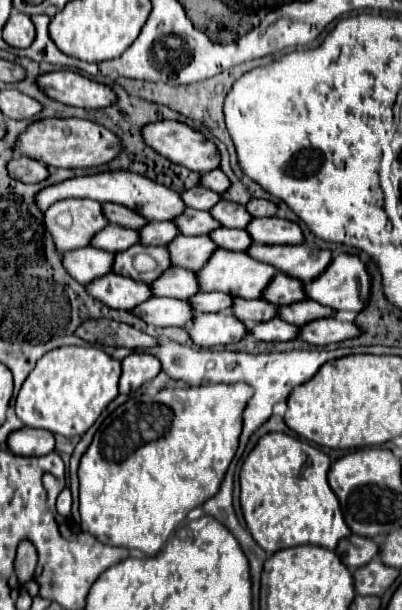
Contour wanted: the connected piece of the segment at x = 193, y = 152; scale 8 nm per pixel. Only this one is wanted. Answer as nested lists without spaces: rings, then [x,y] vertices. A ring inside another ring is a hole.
[[[179,121],[149,123],[147,127],[143,127],[141,137],[153,151],[157,151],[175,165],[183,165],[187,169],[199,167],[191,169],[197,173],[211,171],[203,167],[215,167],[215,169],[219,167],[217,147],[211,141],[207,141],[199,131],[191,129],[185,123]]]

